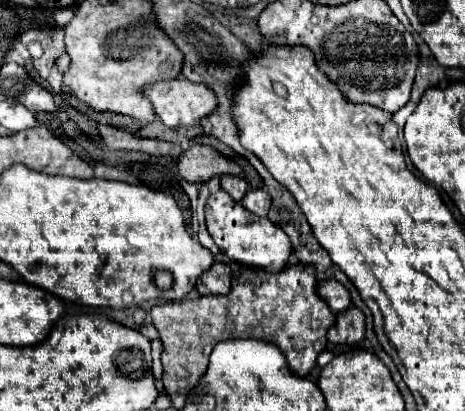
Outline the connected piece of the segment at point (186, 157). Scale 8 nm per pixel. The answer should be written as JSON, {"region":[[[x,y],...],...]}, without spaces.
{"region":[[[195,144],[185,150],[177,160],[179,174],[195,184],[203,184],[213,176],[221,174],[241,174],[241,166],[219,154],[215,148],[205,144]]]}

